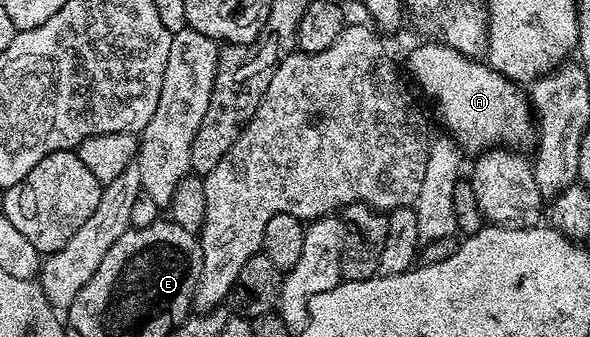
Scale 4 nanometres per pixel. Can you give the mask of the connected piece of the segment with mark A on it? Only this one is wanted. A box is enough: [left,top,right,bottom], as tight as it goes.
[410,43,532,155]

